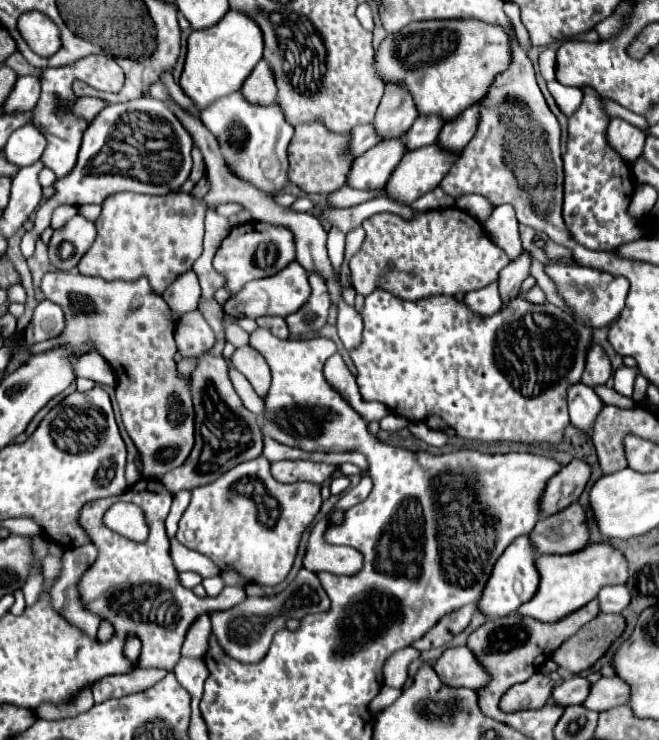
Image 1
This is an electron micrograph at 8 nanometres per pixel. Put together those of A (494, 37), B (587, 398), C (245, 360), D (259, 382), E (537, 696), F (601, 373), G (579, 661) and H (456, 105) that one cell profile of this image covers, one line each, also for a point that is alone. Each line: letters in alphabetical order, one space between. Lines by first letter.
A H
B
C D
E
F
G

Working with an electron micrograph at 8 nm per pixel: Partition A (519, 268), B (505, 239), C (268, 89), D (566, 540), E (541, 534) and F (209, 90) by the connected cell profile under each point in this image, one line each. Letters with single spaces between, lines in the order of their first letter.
A
B
C
D E
F

